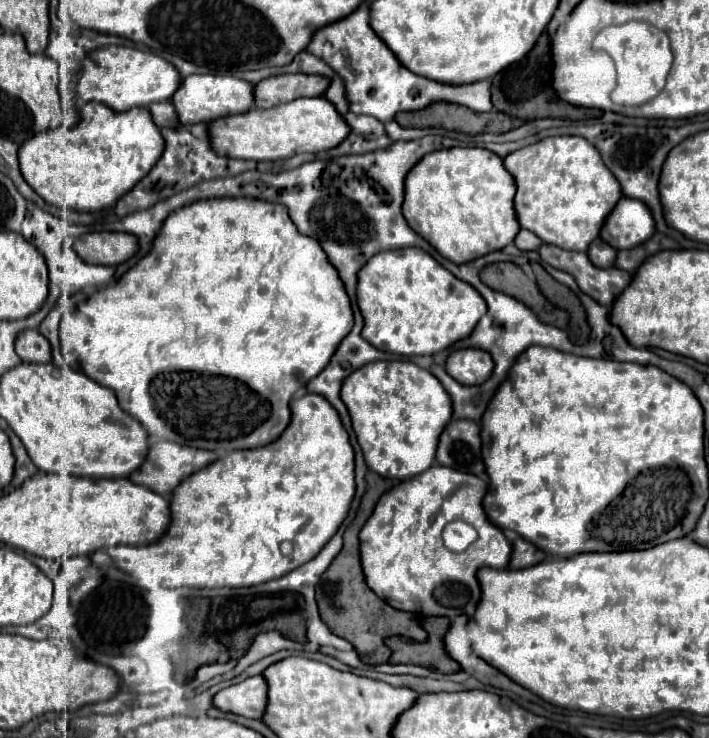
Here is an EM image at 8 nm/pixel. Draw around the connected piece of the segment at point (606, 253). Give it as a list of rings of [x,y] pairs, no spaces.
[[[602,238],[594,240],[594,244],[590,244],[588,248],[588,258],[598,268],[612,268],[616,264],[616,256],[618,256],[618,250],[610,248]]]

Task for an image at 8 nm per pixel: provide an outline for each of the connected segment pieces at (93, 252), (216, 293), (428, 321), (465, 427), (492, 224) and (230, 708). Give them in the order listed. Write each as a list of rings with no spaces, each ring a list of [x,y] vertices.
[[[92,232],[74,242],[78,256],[90,264],[116,266],[138,252],[138,238],[124,232]]]
[[[222,198],[200,200],[190,208],[180,208],[162,224],[162,236],[154,240],[154,248],[148,256],[128,270],[116,284],[96,292],[84,304],[78,306],[74,320],[70,322],[72,350],[84,370],[94,382],[112,388],[122,404],[124,412],[130,412],[154,440],[174,440],[184,446],[206,448],[218,454],[244,448],[260,448],[274,442],[290,424],[290,400],[296,390],[304,388],[308,380],[318,376],[330,362],[330,356],[338,350],[354,324],[348,292],[338,276],[338,270],[330,264],[326,252],[314,238],[302,236],[288,216],[288,208],[282,204],[262,202],[254,198]]]
[[[402,248],[402,252],[384,252],[374,256],[358,274],[358,306],[364,316],[362,336],[382,352],[396,356],[432,356],[448,346],[468,338],[486,314],[486,302],[470,284],[458,280],[442,268],[428,252],[420,248]]]
[[[452,420],[440,436],[436,462],[460,472],[470,472],[488,482],[478,424],[472,420]]]
[[[486,148],[438,150],[432,152],[432,156],[424,156],[416,164],[416,168],[408,172],[402,212],[410,228],[420,234],[426,242],[430,242],[444,258],[454,264],[466,264],[490,252],[498,252],[514,242],[514,236],[520,232],[518,216],[514,210],[514,192],[514,178],[504,168],[504,162],[498,154]]]
[[[252,676],[236,686],[224,688],[214,696],[214,706],[224,712],[234,712],[246,718],[262,718],[266,712],[268,696],[266,696],[266,680],[264,676]]]

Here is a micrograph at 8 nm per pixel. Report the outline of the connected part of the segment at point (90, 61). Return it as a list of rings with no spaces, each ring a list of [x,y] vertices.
[[[106,46],[90,52],[82,62],[82,72],[76,82],[76,98],[80,102],[102,102],[116,112],[124,112],[154,102],[168,102],[180,84],[180,72],[162,56],[130,46]]]

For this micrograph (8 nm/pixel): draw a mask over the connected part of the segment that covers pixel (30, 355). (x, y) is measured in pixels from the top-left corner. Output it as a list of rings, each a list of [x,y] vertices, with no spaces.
[[[24,330],[16,340],[16,354],[30,364],[48,364],[52,362],[50,342],[36,330]]]

